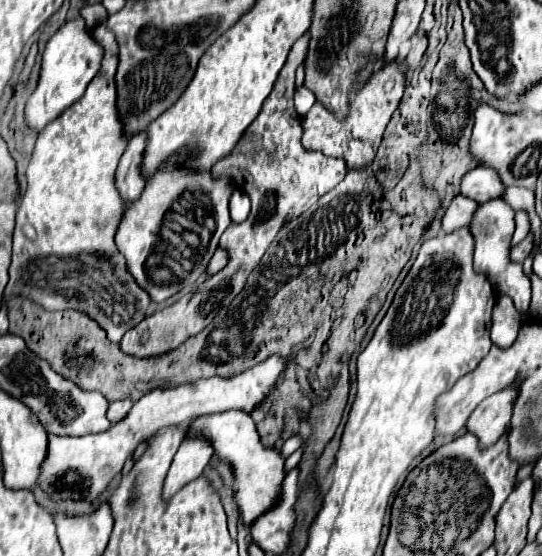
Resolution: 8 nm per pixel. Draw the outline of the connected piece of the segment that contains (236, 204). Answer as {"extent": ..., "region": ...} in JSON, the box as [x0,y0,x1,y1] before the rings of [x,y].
{"extent":[230,191,250,223],"region":[[[234,191],[230,197],[230,215],[234,223],[244,223],[250,213],[250,199],[244,191]]]}

